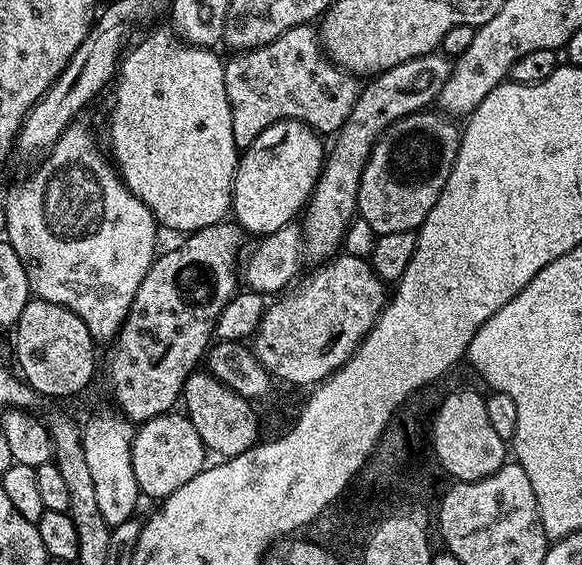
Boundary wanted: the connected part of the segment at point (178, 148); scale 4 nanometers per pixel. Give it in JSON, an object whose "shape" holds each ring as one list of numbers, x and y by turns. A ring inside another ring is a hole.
{"shape":[[155,26,142,37,143,41,132,43,120,59,117,75,113,81,115,88,115,102,111,106,111,121,107,124,107,140,111,143,109,156,113,161,123,185,134,196,141,198,145,206,155,215,156,221,164,229,172,228,178,234,190,234,201,230,205,226,224,223,231,212,231,191,235,181,235,171,239,165,241,150,233,142,233,114,229,110,229,94,225,94,224,61,219,60,218,51,209,48,198,48,196,44,184,42,170,27]]}

